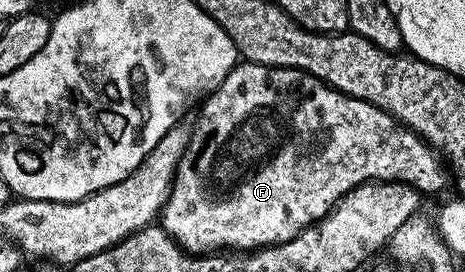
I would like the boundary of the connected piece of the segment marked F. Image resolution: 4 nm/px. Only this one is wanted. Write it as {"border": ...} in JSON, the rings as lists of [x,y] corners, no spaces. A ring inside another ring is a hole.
{"border":[[[244,60],[238,61],[233,71],[223,80],[223,84],[219,84],[219,88],[208,95],[200,106],[201,115],[198,116],[197,123],[192,123],[189,143],[177,165],[177,174],[173,178],[169,198],[165,201],[165,207],[161,209],[159,215],[159,225],[162,229],[166,230],[174,241],[190,254],[207,255],[210,252],[221,251],[252,252],[264,250],[266,246],[277,246],[281,242],[291,240],[296,234],[312,226],[314,222],[320,222],[321,219],[326,218],[342,196],[364,182],[406,182],[425,196],[437,194],[445,186],[447,170],[442,159],[437,151],[427,145],[414,130],[410,130],[408,126],[402,126],[397,119],[369,102],[340,94],[338,90],[334,90],[332,86],[326,86],[316,76],[307,74],[304,70],[292,70],[289,66],[264,66]]]}

